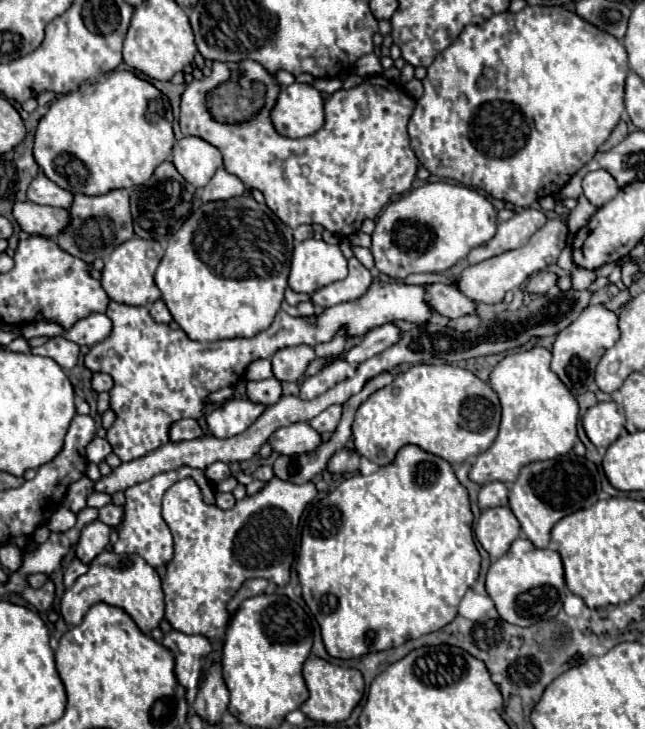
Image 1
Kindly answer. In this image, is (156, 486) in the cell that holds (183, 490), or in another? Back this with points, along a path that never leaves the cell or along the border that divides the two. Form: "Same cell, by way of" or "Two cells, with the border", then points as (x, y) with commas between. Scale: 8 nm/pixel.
Two cells, with the border (163, 515), (162, 500), (165, 493), (177, 481), (183, 479), (194, 479), (201, 490), (203, 501), (208, 504)

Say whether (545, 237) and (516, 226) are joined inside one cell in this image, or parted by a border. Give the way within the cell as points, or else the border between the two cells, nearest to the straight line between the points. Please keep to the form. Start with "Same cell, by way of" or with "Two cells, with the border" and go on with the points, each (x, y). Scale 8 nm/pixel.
Two cells, with the border (467, 265), (476, 265), (481, 261), (485, 261), (485, 259), (524, 247), (531, 240), (531, 237), (544, 224), (547, 224), (550, 216)

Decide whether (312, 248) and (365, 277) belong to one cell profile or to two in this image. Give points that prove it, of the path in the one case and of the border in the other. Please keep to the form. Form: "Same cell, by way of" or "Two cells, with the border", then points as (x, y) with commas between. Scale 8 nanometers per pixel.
Two cells, with the border (310, 296), (315, 291), (335, 283), (335, 281), (345, 279), (348, 275), (348, 260)

